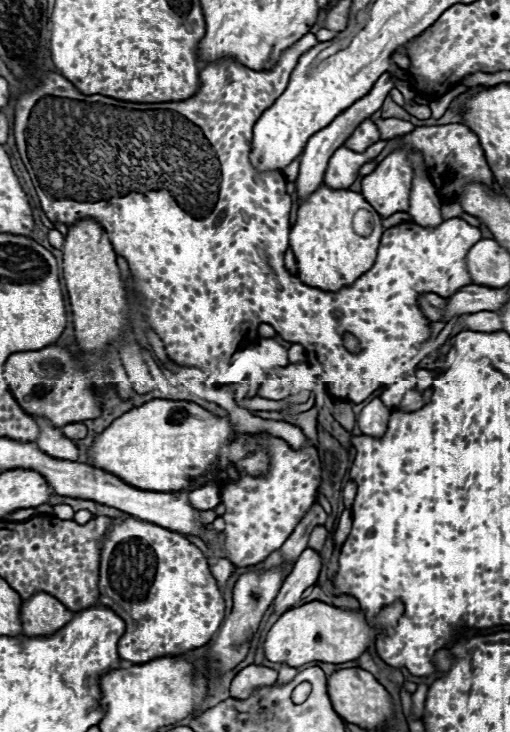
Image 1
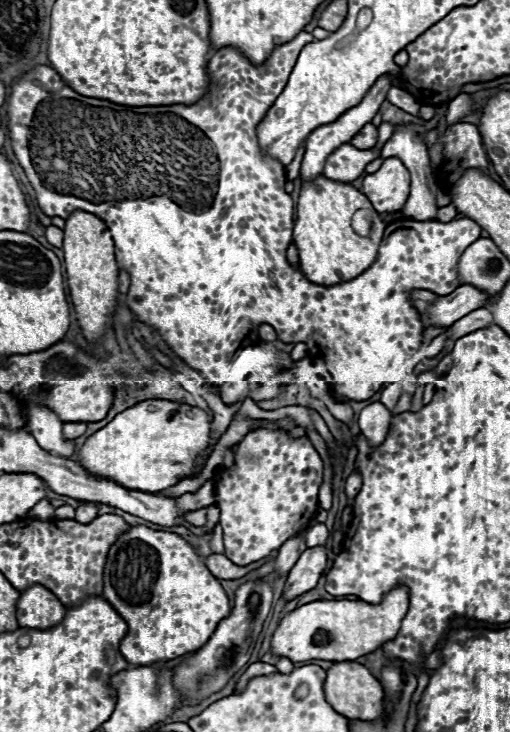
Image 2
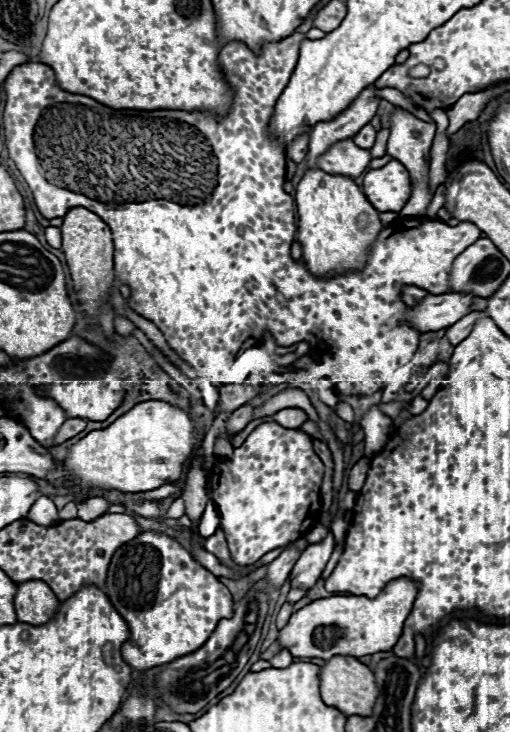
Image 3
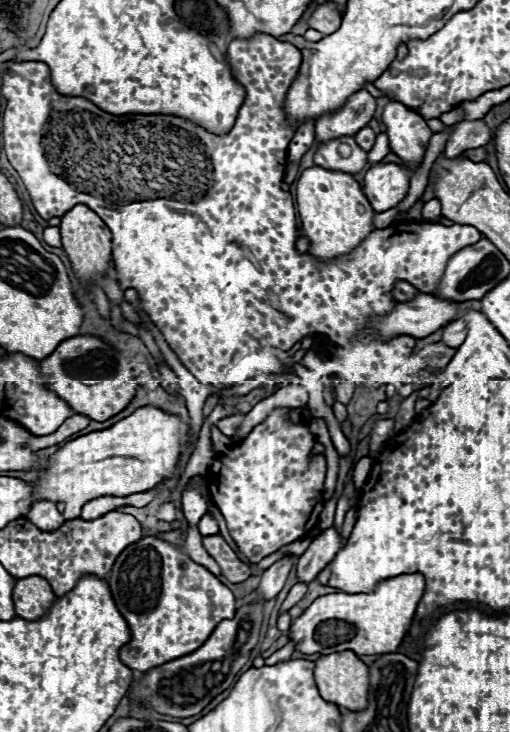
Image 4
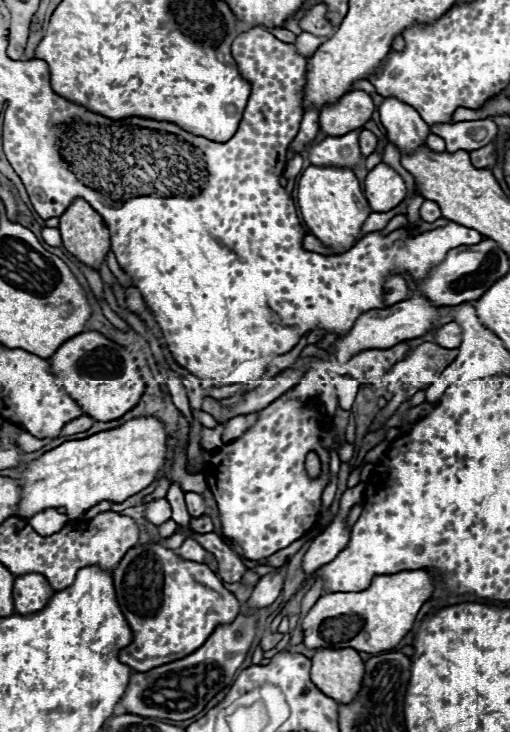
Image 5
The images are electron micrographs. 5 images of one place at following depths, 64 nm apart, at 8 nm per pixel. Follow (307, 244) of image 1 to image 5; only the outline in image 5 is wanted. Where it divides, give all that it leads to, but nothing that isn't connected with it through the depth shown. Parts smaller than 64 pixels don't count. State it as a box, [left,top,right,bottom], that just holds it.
[296,166,372,254]

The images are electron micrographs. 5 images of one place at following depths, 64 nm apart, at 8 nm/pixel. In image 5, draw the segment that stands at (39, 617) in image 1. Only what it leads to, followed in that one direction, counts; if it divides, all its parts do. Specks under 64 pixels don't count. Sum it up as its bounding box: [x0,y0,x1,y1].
[14,572,52,614]

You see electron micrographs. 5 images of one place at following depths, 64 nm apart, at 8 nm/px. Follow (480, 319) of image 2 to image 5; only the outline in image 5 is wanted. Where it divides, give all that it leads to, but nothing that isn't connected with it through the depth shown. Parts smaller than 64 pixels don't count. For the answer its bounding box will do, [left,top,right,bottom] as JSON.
[434,322,460,348]

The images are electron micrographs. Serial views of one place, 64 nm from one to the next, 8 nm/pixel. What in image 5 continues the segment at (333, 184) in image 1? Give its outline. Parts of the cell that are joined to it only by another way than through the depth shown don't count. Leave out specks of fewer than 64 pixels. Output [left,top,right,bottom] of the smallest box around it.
[310,128,364,168]

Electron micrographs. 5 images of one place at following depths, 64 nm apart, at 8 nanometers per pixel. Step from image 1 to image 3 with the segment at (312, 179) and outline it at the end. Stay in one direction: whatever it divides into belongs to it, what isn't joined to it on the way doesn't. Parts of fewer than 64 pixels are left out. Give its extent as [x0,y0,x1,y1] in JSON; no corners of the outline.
[308,90,380,168]

